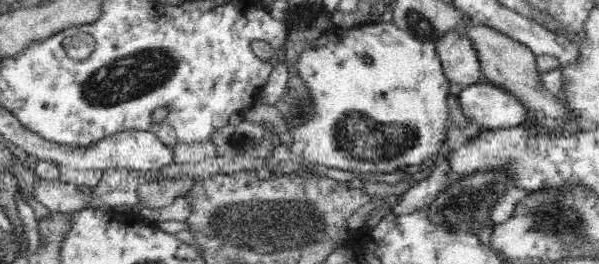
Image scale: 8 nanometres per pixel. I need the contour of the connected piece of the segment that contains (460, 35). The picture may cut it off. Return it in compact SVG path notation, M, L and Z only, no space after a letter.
M461 27L444 33L444 37L440 37L435 45L444 75L450 83L465 87L482 81L481 63L476 48Z

